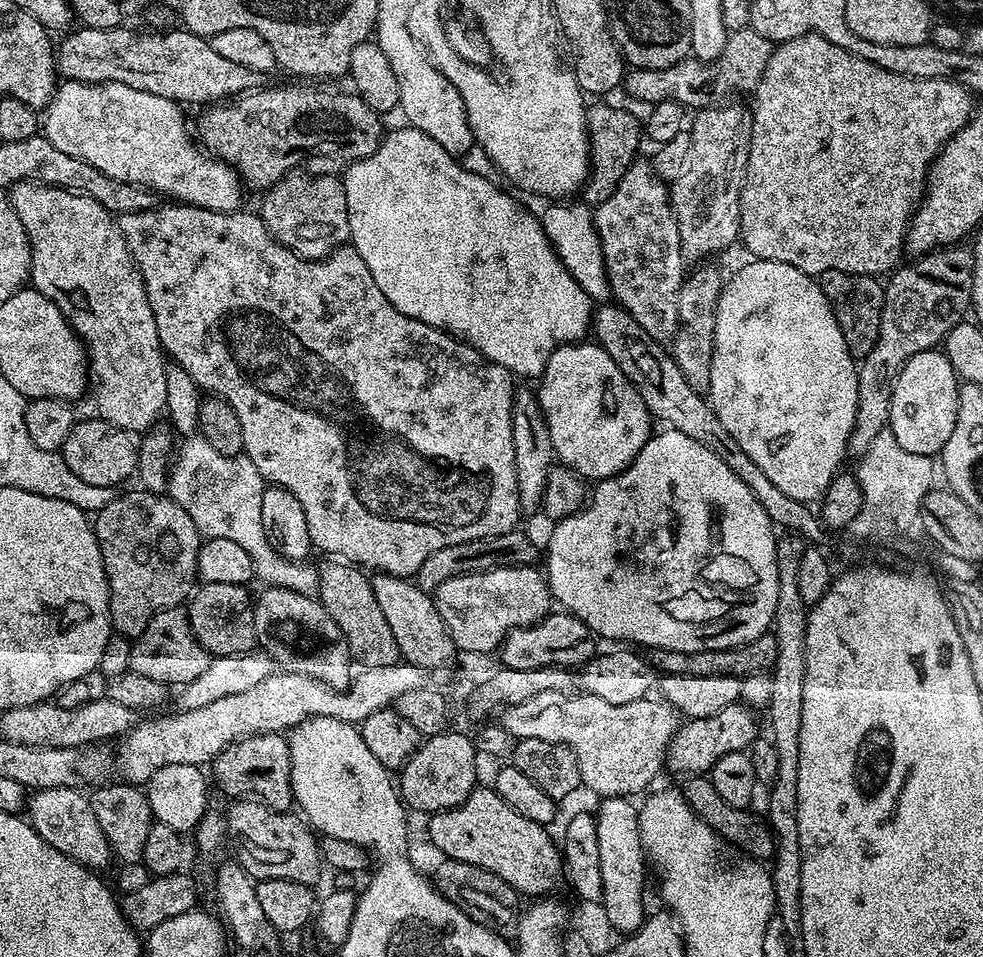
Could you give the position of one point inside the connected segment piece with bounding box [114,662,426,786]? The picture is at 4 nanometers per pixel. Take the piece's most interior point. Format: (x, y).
(283, 700)

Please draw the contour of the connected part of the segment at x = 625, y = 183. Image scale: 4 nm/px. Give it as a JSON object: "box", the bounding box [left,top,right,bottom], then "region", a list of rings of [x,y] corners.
{"box":[594,158,686,341],"region":[[[638,158],[626,170],[622,182],[606,198],[606,202],[595,205],[594,223],[600,235],[600,245],[604,255],[604,265],[608,271],[608,287],[615,303],[624,308],[650,334],[653,340],[671,341],[676,335],[676,327],[680,325],[678,314],[678,296],[680,287],[686,279],[684,264],[686,257],[680,247],[680,221],[676,219],[674,205],[670,199],[670,188],[665,181],[656,175],[655,167],[644,158]]]}

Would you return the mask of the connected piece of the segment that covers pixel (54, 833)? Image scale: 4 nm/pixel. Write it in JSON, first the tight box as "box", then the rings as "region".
{"box":[26,788,114,870],"region":[[[41,788],[31,793],[26,804],[26,819],[32,829],[47,844],[54,846],[71,860],[77,860],[85,868],[101,870],[114,860],[111,846],[98,826],[98,818],[92,809],[92,801],[78,788]]]}

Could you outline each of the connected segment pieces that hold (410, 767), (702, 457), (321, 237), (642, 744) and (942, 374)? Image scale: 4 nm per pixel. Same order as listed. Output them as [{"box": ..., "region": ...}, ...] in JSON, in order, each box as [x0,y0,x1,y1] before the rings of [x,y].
[{"box":[398,730,478,814],"region":[[[445,730],[436,736],[421,739],[416,752],[399,769],[398,791],[409,809],[417,808],[423,814],[445,812],[466,802],[468,795],[478,787],[478,753],[473,737],[452,731]]]},{"box":[546,427,778,652],"region":[[[665,427],[660,431],[648,437],[640,453],[623,472],[599,481],[593,487],[596,488],[593,492],[591,489],[580,511],[551,525],[552,537],[548,540],[546,579],[552,592],[552,599],[563,611],[571,612],[573,616],[578,617],[597,637],[605,636],[608,640],[620,640],[616,642],[627,642],[632,646],[645,644],[648,650],[661,648],[701,652],[742,646],[773,627],[775,607],[778,603],[777,529],[766,514],[766,510],[762,510],[762,502],[754,498],[754,490],[750,490],[750,486],[746,486],[746,482],[742,482],[742,478],[734,474],[733,465],[727,459],[718,458],[714,450],[706,450],[702,442],[694,442],[694,438],[686,438],[686,434],[678,430]]]},{"box":[258,170,350,260],"region":[[[297,170],[282,177],[263,196],[258,214],[269,234],[304,260],[322,260],[335,248],[349,243],[350,214],[344,181],[339,175],[317,176]]]},{"box":[502,692,682,798],"region":[[[549,692],[538,694],[519,706],[505,708],[502,719],[504,731],[517,740],[542,738],[546,742],[565,744],[580,763],[581,785],[597,792],[600,798],[636,798],[639,792],[647,793],[653,787],[651,784],[655,782],[660,768],[662,772],[665,767],[670,742],[682,725],[680,713],[660,698],[614,706],[614,702],[605,702],[597,696],[567,696]]]},{"box":[888,350,961,457],"region":[[[940,350],[914,354],[914,358],[902,366],[902,374],[898,374],[894,382],[888,415],[888,427],[892,429],[894,438],[898,438],[902,450],[935,457],[944,449],[946,438],[950,438],[954,430],[954,422],[958,422],[961,383],[954,366],[950,366]]]}]

